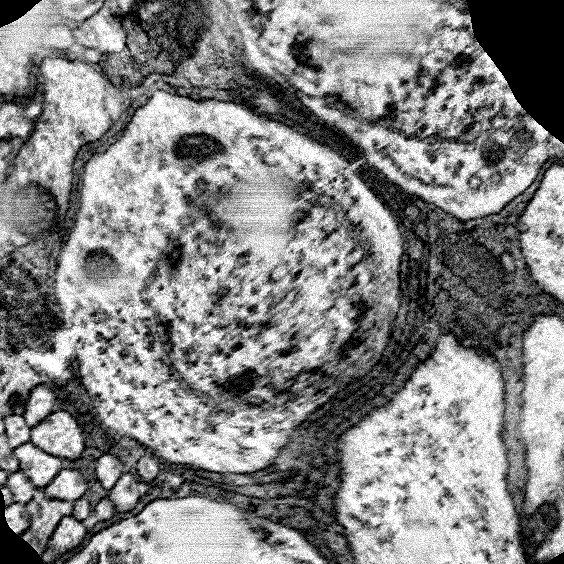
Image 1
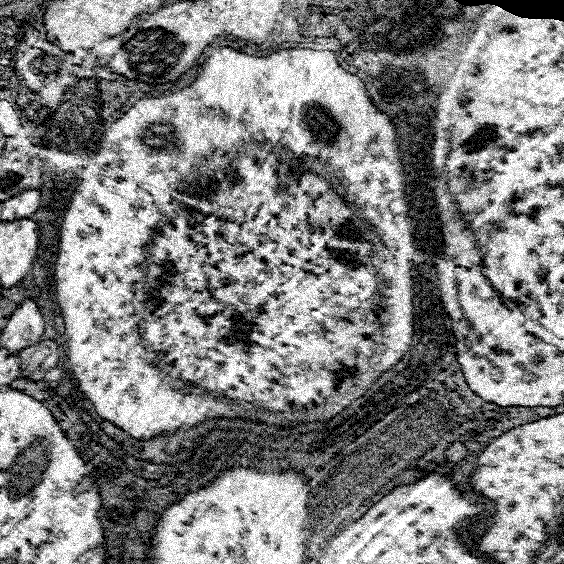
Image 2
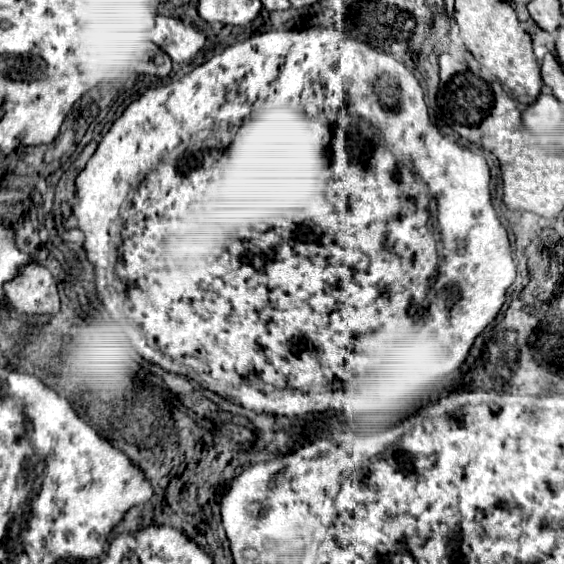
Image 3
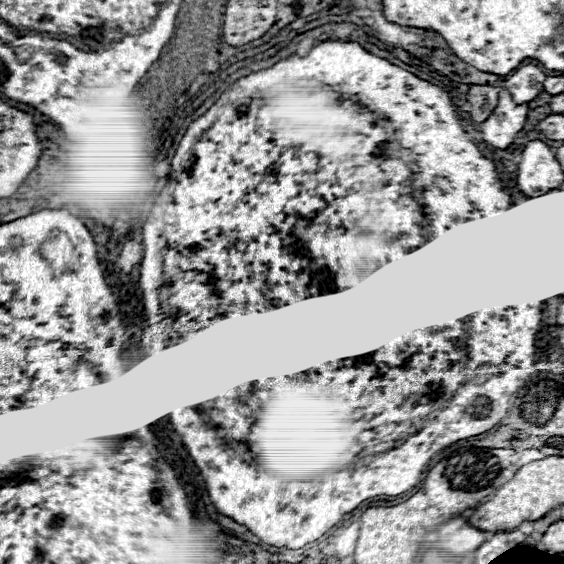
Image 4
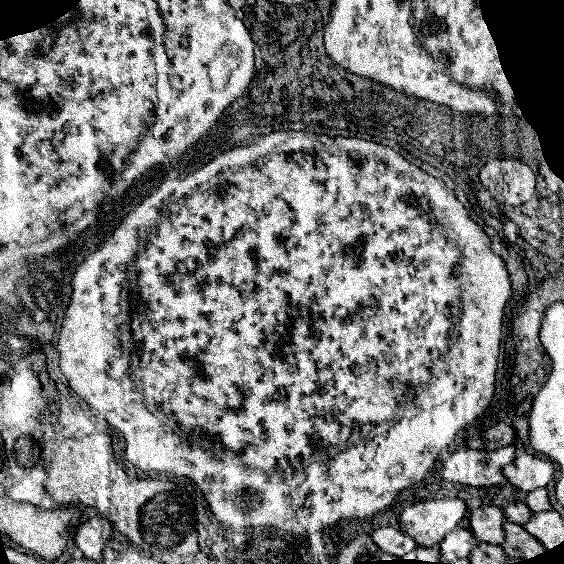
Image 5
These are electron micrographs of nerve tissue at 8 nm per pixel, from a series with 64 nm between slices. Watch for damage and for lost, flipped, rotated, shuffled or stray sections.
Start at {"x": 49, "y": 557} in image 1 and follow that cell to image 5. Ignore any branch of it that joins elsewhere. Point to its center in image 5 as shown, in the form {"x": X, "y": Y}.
{"x": 552, "y": 530}

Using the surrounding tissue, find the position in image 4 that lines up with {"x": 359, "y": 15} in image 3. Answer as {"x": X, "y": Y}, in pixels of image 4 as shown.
{"x": 542, "y": 383}

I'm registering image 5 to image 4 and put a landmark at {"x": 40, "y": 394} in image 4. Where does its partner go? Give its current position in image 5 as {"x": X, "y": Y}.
{"x": 103, "y": 109}

